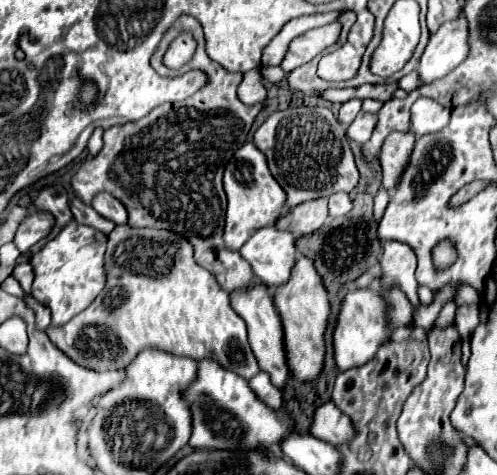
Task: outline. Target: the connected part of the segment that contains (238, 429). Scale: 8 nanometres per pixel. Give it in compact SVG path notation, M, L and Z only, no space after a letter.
M212 359L198 361L198 375L192 381L190 387L184 389L184 401L190 405L192 413L192 437L190 447L192 449L254 449L254 447L270 447L274 443L280 443L290 431L292 431L292 419L286 417L286 413L268 409L248 387L246 379L240 379L230 369L226 371Z

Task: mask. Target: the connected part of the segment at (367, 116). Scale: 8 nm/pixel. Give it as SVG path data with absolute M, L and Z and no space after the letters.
M360 111L358 117L352 121L352 125L346 129L346 137L356 143L366 143L372 137L374 125L376 125L376 115Z

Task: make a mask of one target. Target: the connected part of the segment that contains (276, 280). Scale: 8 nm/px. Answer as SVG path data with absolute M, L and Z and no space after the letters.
M274 225L262 227L244 243L240 255L266 287L278 287L288 281L292 263L296 263L294 235Z

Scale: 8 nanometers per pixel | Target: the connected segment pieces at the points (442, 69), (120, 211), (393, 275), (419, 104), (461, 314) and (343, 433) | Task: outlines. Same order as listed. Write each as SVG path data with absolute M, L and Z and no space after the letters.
M460 15L460 19L444 23L430 37L416 69L422 85L442 79L466 57L468 57L468 23L464 15Z
M110 193L96 195L94 201L92 201L92 207L94 207L94 211L98 215L102 215L108 221L112 221L114 225L124 225L126 223L126 209L124 209L124 205L116 197L112 197Z
M388 241L384 245L380 265L382 265L382 281L386 285L396 281L400 289L408 295L412 305L418 307L418 295L416 295L418 283L414 279L416 255L412 253L412 249L400 241Z
M420 97L412 105L412 131L422 137L428 133L436 133L444 129L450 121L450 111L444 109L442 105L436 105L436 101Z
M462 305L456 309L456 319L454 319L454 325L460 333L462 339L468 339L472 335L472 331L476 329L478 325L478 305Z
M332 401L316 407L312 415L310 433L318 439L324 439L330 445L344 445L354 437L352 423L346 415L342 415Z

